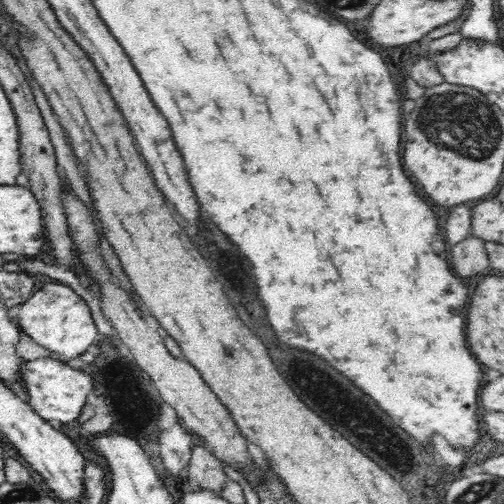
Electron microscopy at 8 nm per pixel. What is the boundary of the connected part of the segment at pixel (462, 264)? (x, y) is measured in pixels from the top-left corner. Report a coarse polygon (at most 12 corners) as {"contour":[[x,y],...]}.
{"contour":[[471,235],[452,246],[450,264],[462,278],[490,267],[485,240]]}

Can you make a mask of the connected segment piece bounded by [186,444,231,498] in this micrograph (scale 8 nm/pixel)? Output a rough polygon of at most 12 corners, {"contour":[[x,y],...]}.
{"contour":[[199,444],[186,473],[199,490],[222,489],[231,480],[219,460]]}

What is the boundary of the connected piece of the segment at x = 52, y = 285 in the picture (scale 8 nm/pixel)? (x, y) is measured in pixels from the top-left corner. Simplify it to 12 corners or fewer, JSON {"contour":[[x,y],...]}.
{"contour":[[50,281],[17,326],[62,362],[100,340],[90,308]]}

